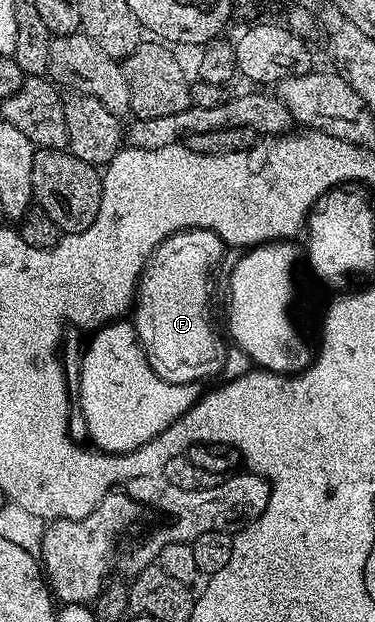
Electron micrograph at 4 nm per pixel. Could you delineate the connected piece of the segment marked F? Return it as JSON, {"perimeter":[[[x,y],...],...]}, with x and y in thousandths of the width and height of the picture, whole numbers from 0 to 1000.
{"perimeter":[[[539,368],[472,371],[413,399],[403,415],[392,418],[381,441],[371,445],[365,473],[355,481],[355,521],[381,564],[395,574],[437,571],[440,576],[456,577],[429,590],[437,605],[467,606],[477,603],[475,596],[496,593],[493,579],[467,579],[475,571],[512,571],[520,577],[563,577],[563,590],[573,600],[595,595],[605,564],[592,558],[592,542],[563,527],[563,506],[552,502],[552,492],[563,487],[563,447],[571,445],[573,434],[595,416],[595,402],[600,402],[595,386],[565,371]]]}

